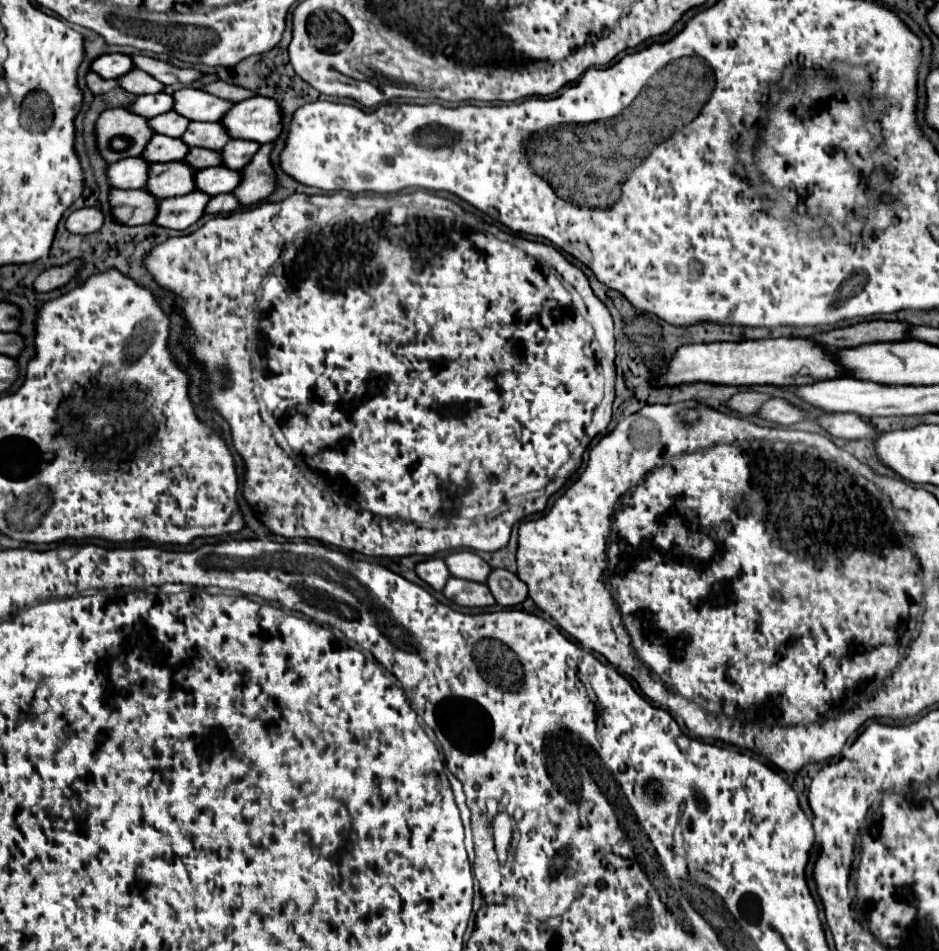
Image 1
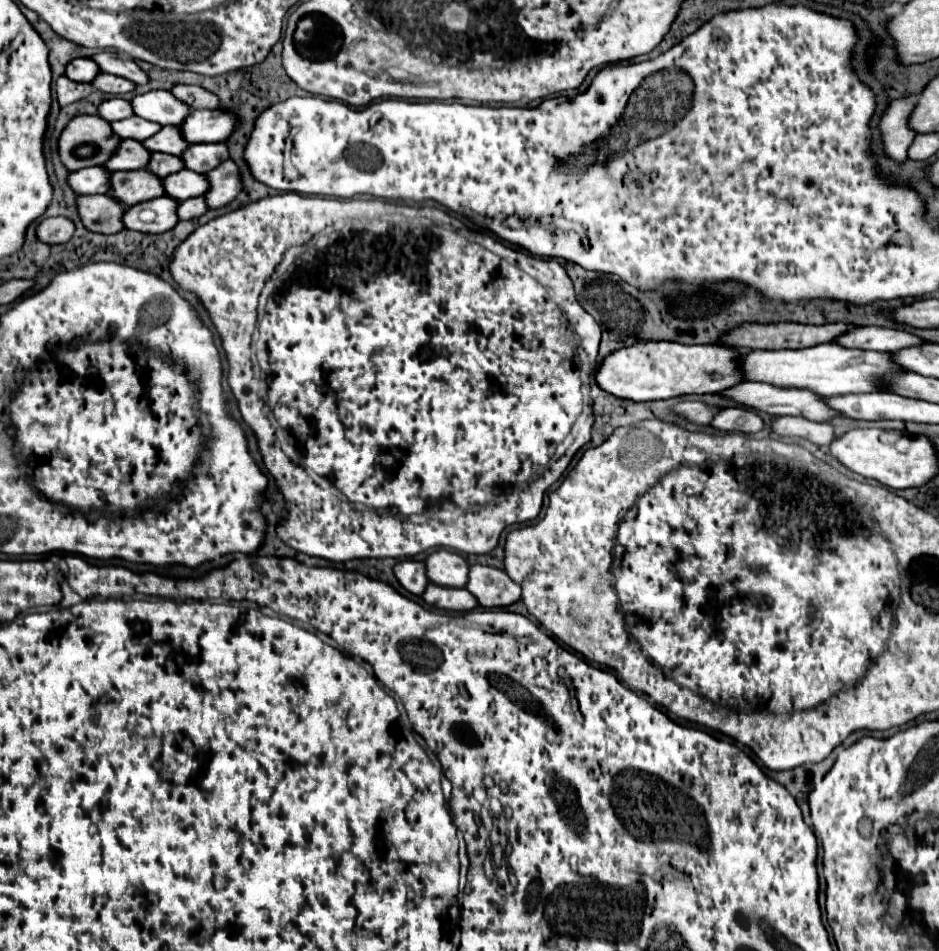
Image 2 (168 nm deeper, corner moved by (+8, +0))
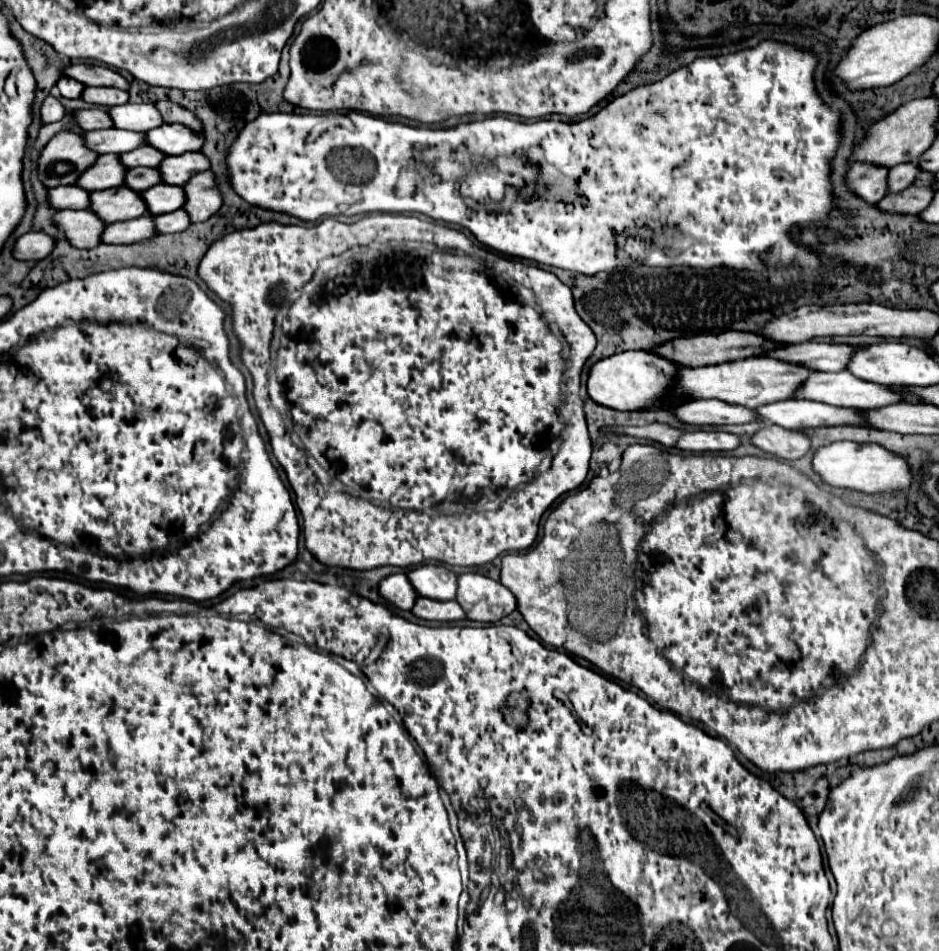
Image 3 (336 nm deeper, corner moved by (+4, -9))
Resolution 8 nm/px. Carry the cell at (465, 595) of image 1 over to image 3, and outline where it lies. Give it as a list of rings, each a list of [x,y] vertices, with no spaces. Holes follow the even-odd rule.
[[[416,597],[416,603],[412,607],[412,615],[416,615],[418,619],[444,621],[444,623],[466,619],[462,607],[456,601],[432,601],[426,597]]]

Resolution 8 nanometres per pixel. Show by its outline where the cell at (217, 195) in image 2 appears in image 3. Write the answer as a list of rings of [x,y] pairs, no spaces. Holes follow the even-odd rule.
[[[210,171],[196,173],[184,189],[184,205],[182,209],[188,213],[190,223],[200,223],[212,217],[222,207],[222,197],[214,183],[214,175]]]

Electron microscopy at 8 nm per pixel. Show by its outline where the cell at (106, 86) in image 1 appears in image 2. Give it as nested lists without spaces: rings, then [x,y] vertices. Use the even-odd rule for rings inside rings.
[[[60,76],[58,82],[56,82],[56,92],[58,92],[60,106],[68,106],[72,102],[78,102],[82,98],[88,98],[92,90],[94,90],[92,84],[74,82],[74,80],[68,80],[66,76]]]

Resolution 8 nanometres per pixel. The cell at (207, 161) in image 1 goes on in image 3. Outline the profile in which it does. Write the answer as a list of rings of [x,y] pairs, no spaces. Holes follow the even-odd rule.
[[[136,167],[136,169],[128,169],[124,185],[136,193],[154,187],[156,183],[160,183],[160,173],[156,169],[146,169],[146,167]]]

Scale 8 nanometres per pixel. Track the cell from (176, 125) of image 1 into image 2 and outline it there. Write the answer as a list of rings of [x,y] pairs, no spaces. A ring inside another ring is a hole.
[[[132,116],[132,118],[124,118],[112,124],[112,130],[120,136],[120,138],[134,138],[134,140],[146,140],[148,136],[154,136],[162,126],[156,122],[148,122],[148,120],[140,120],[140,116]]]

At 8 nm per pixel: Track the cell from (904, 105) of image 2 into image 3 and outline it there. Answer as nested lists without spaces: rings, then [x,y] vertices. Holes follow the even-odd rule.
[[[856,163],[848,169],[844,181],[846,181],[848,191],[862,197],[866,203],[878,203],[886,195],[886,189],[888,189],[886,175],[888,175],[888,169],[884,167]]]

